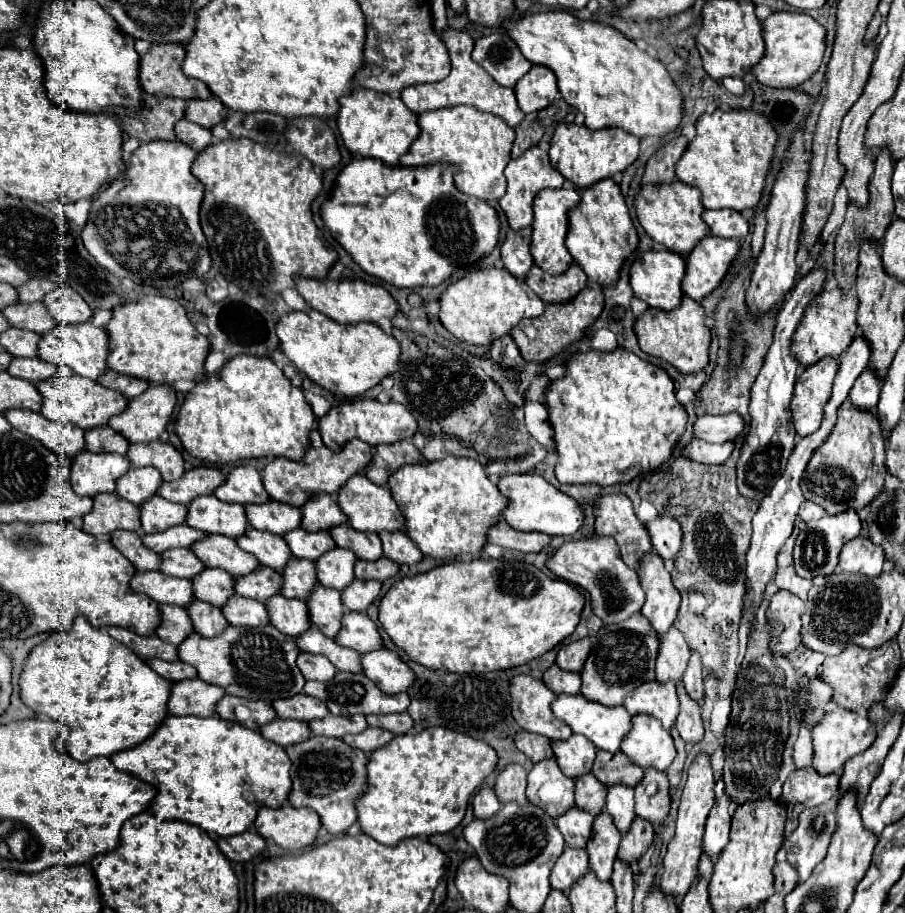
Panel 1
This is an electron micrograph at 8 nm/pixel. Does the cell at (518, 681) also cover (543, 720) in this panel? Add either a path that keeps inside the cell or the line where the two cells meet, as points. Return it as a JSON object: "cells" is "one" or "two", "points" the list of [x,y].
{"cells":"one","points":[[541,696]]}

